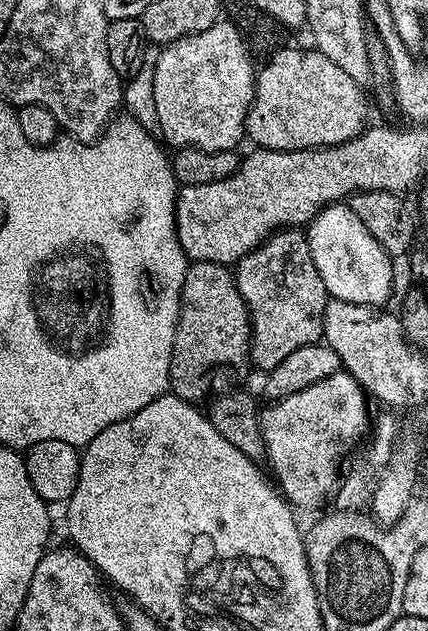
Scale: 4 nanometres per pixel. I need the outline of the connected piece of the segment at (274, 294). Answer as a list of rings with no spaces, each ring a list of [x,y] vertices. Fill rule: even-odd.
[[[301,228],[279,229],[236,262],[234,280],[250,308],[250,361],[267,373],[299,347],[323,340],[328,294]]]

